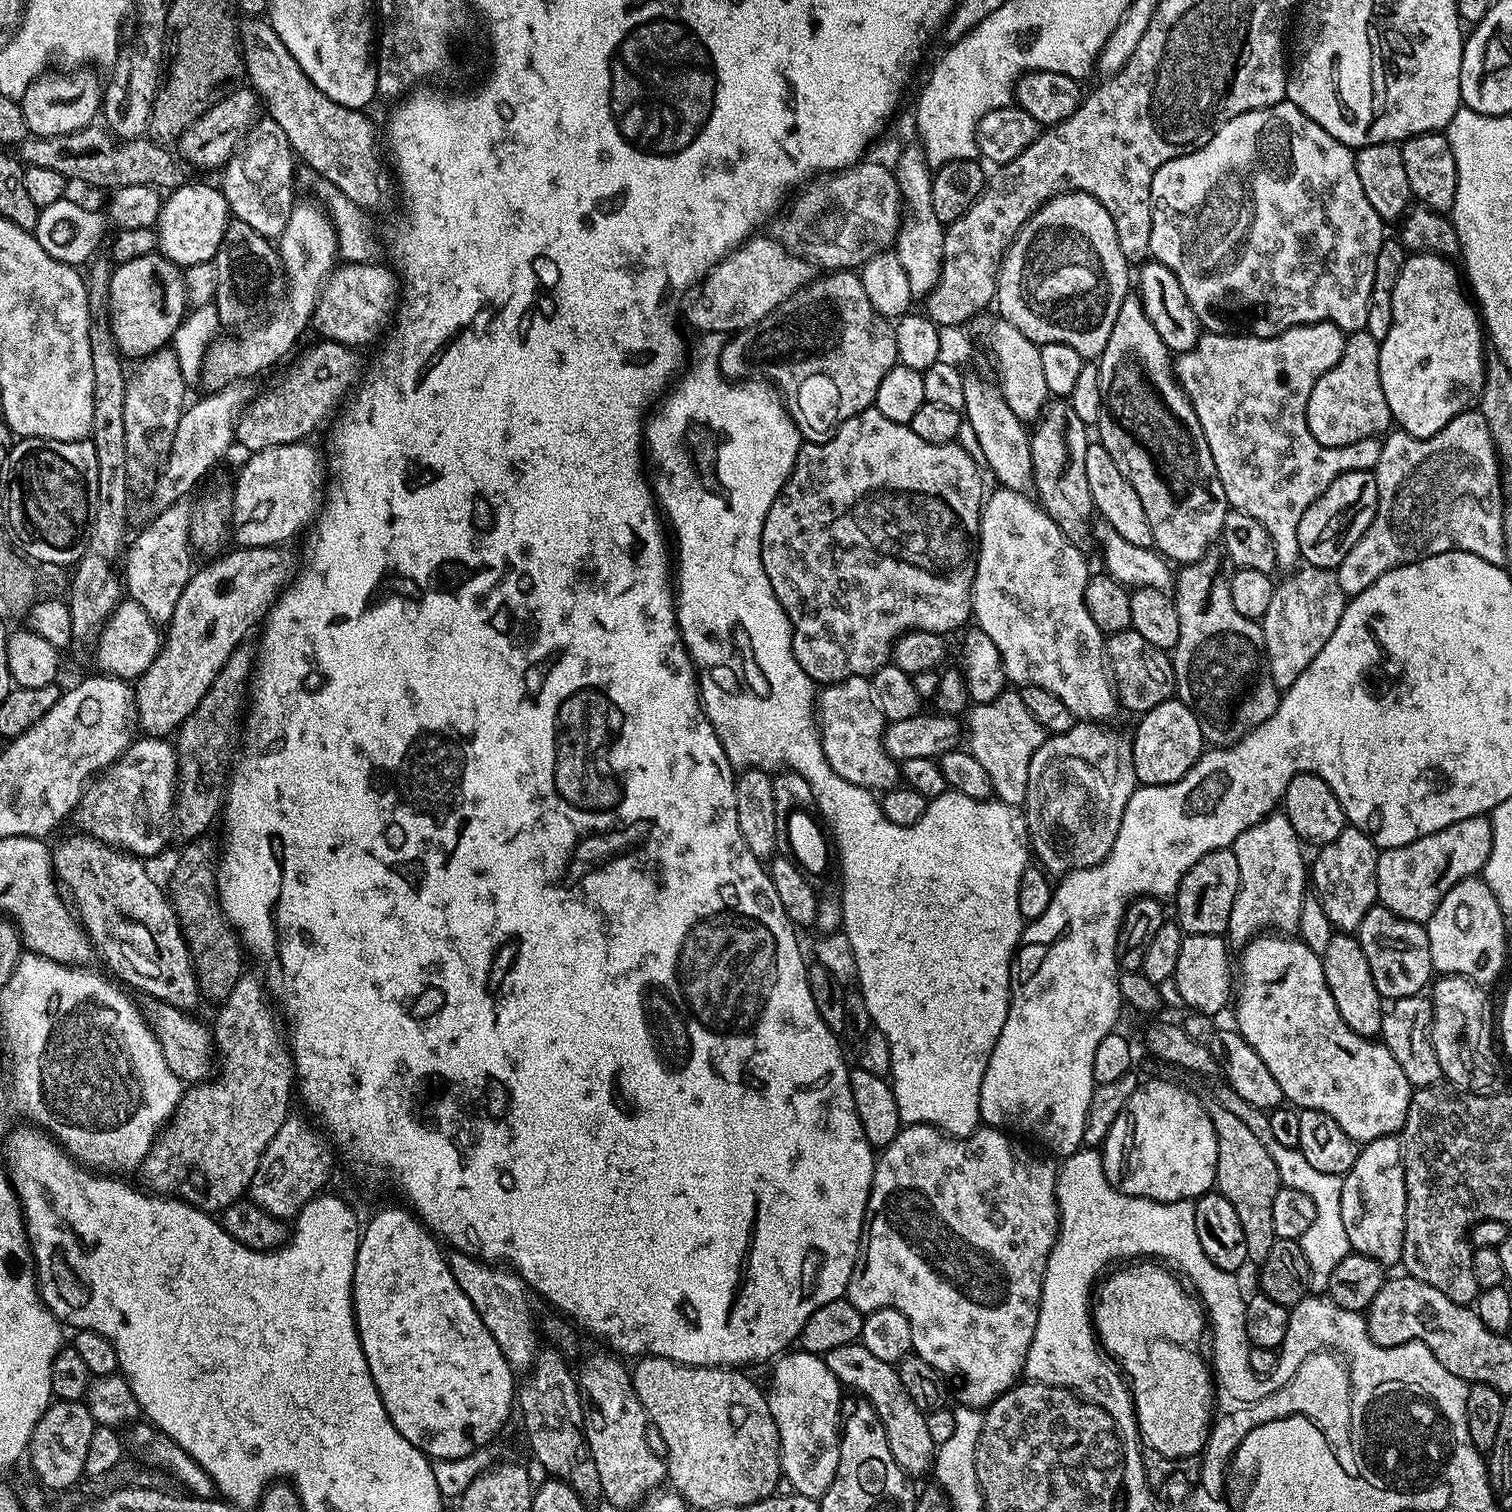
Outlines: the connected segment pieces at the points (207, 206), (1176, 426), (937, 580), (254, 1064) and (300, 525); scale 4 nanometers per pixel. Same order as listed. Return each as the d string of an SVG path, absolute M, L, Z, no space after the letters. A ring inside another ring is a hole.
M189 182L173 188L163 197L160 216L154 225L159 251L181 266L215 261L229 219L228 203L219 187Z
M1130 294L1114 318L1114 330L1110 330L1110 342L1099 356L1101 412L1098 423L1098 442L1106 446L1114 466L1122 470L1122 478L1134 486L1138 498L1142 498L1142 507L1146 510L1146 519L1150 522L1152 543L1157 552L1169 561L1183 566L1201 560L1221 539L1224 519L1230 511L1226 490L1222 490L1222 478L1214 466L1210 446L1202 434L1198 414L1188 400L1174 371L1174 356L1168 347L1158 338L1154 322L1144 311L1144 302L1139 295Z
M875 406L859 412L840 425L832 437L821 444L801 443L798 458L784 491L774 498L770 514L762 528L762 564L770 586L792 624L792 649L802 670L817 685L837 684L855 676L871 677L872 673L893 659L896 640L905 632L928 631L947 634L955 628L963 629L972 614L972 587L976 573L976 554L980 543L980 509L986 499L986 487L980 477L981 465L977 457L959 443L935 444L918 438L907 424L890 422Z
M245 974L234 986L234 990L230 990L230 998L219 1005L220 1013L211 1029L214 1048L218 1053L218 1072L224 1075L224 1080L212 1078L191 1085L181 1095L176 1113L152 1143L152 1149L138 1169L139 1175L144 1175L145 1182L149 1184L147 1187L153 1193L171 1194L209 1214L223 1213L225 1208L247 1193L254 1178L254 1170L258 1170L258 1162L262 1162L262 1154L266 1146L270 1146L270 1138L282 1130L282 1122L289 1118L288 1103L292 1096L294 1100L294 1069L290 1045L282 1031L281 1021L274 1008L272 1013L268 1000L269 989L260 985L258 977Z
M301 442L270 446L270 450L254 452L247 457L248 461L236 476L236 498L231 516L234 540L236 538L235 543L239 547L283 545L291 536L298 535L300 531L303 533L317 519L326 496L326 468L320 465L320 456L310 445Z

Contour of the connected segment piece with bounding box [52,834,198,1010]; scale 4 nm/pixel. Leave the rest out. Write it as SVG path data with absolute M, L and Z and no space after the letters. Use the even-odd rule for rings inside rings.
M75 835L66 837L57 848L54 848L52 867L59 883L66 889L79 922L87 932L88 939L92 941L93 949L98 953L99 959L101 956L108 963L107 971L124 972L123 983L129 989L137 988L138 991L153 996L153 1001L192 1010L196 1000L198 1001L196 970L188 941L184 939L182 928L174 915L172 901L166 895L165 889L161 885L160 889L148 877L143 859L121 852L111 844L103 844L95 836Z

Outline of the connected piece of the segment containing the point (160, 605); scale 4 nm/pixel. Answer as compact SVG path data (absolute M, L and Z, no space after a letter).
M187 499L159 509L148 526L131 537L124 554L122 579L127 599L138 602L158 626L167 625L172 619L174 606L178 606L178 598L182 598L182 590L186 590L186 582L194 571L194 552L189 541L192 510L193 505Z

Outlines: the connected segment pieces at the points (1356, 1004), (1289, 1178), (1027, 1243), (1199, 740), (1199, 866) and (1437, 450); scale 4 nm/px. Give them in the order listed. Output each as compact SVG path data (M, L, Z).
M1333 934L1322 959L1326 982L1330 986L1330 994L1334 994L1334 1006L1338 1006L1338 1014L1342 1014L1342 1022L1346 1022L1354 1034L1379 1037L1386 1004L1374 986L1370 962L1366 962L1366 954L1362 954L1359 939L1352 934Z
M1276 1144L1272 1152L1274 1162L1278 1166L1278 1174L1283 1187L1302 1190L1314 1202L1314 1222L1310 1222L1310 1230L1302 1234L1300 1245L1302 1254L1306 1254L1306 1262L1310 1266L1312 1275L1311 1287L1320 1290L1327 1289L1330 1282L1330 1274L1334 1274L1334 1266L1342 1262L1349 1254L1348 1239L1346 1238L1346 1226L1342 1226L1342 1186L1341 1177L1334 1174L1322 1174L1315 1166L1310 1166L1306 1158L1300 1153L1299 1147L1287 1148Z
M909 1124L901 1127L894 1142L887 1144L879 1153L868 1195L864 1215L864 1229L860 1235L860 1252L856 1265L850 1274L846 1299L865 1314L883 1308L902 1310L910 1322L912 1351L926 1358L934 1370L938 1370L945 1381L960 1395L959 1403L971 1408L984 1410L1013 1384L1021 1379L1030 1342L1034 1342L1034 1330L1038 1326L1038 1310L1046 1262L1052 1253L1056 1235L1060 1232L1060 1207L1056 1201L1057 1165L1031 1156L1020 1144L1015 1144L1007 1131L981 1126L968 1136L949 1136L928 1124Z
M1178 698L1154 706L1154 710L1143 713L1137 720L1140 721L1136 733L1130 736L1130 743L1134 774L1141 785L1178 782L1205 751L1206 741L1198 718Z
M1219 848L1194 862L1180 883L1180 891L1175 897L1175 923L1185 934L1227 933L1230 922L1230 909L1234 906L1234 898L1238 894L1240 875L1238 874L1238 858L1234 858L1231 848Z
M1469 410L1458 414L1441 432L1426 438L1412 436L1409 432L1403 430L1396 430L1385 435L1380 445L1380 460L1376 463L1374 471L1376 473L1376 485L1378 486L1378 506L1376 507L1374 518L1370 522L1366 534L1362 534L1362 538L1358 538L1354 550L1350 550L1350 554L1346 554L1346 558L1342 558L1342 562L1334 569L1338 578L1338 586L1342 586L1345 597L1351 598L1362 594L1362 590L1366 590L1366 586L1378 582L1378 578L1382 578L1382 574L1386 574L1398 566L1413 564L1422 558L1430 558L1434 554L1469 552L1470 554L1478 554L1478 558L1486 558L1486 562L1491 564L1503 565L1504 538L1502 536L1502 520L1504 518L1504 495L1500 489L1500 461L1496 455L1494 442L1490 438L1490 430L1486 426L1486 418L1482 418L1479 410Z

